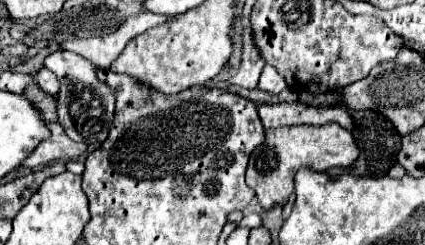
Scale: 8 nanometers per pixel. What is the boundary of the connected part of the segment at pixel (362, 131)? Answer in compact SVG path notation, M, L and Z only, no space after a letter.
M351 111L355 119L355 141L359 145L359 159L349 167L351 175L381 177L397 163L401 135L393 125L373 111Z

